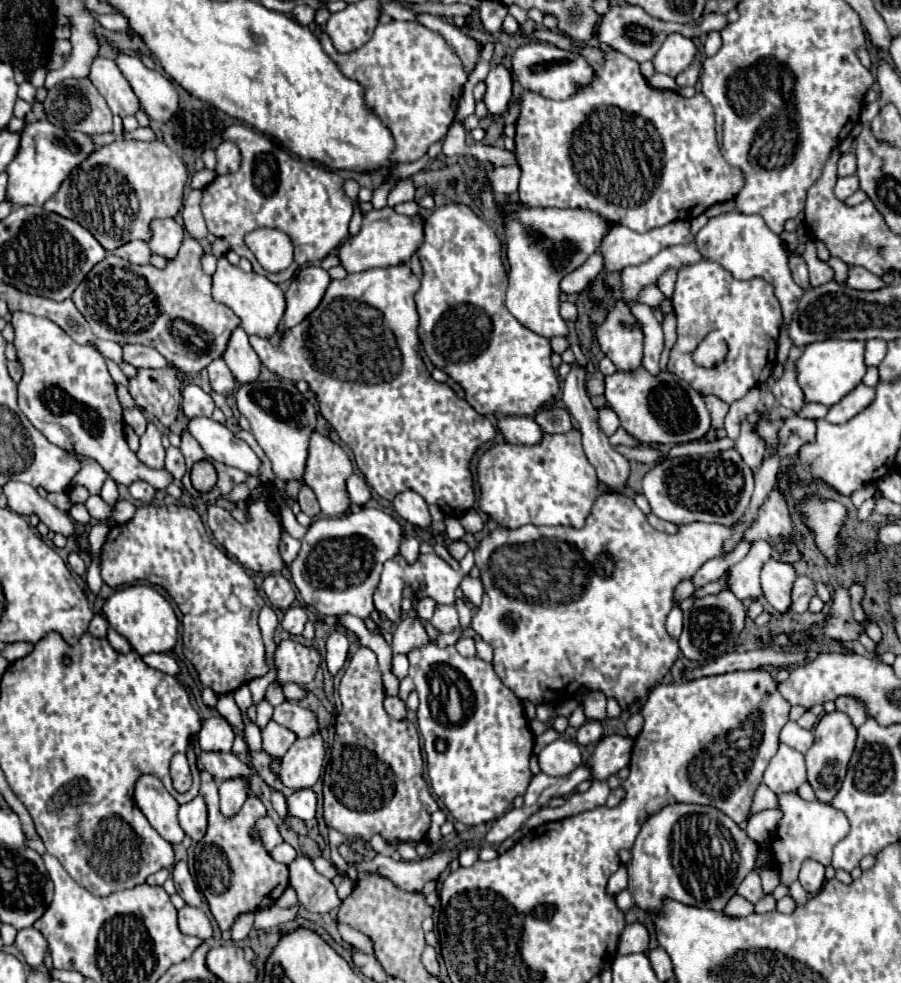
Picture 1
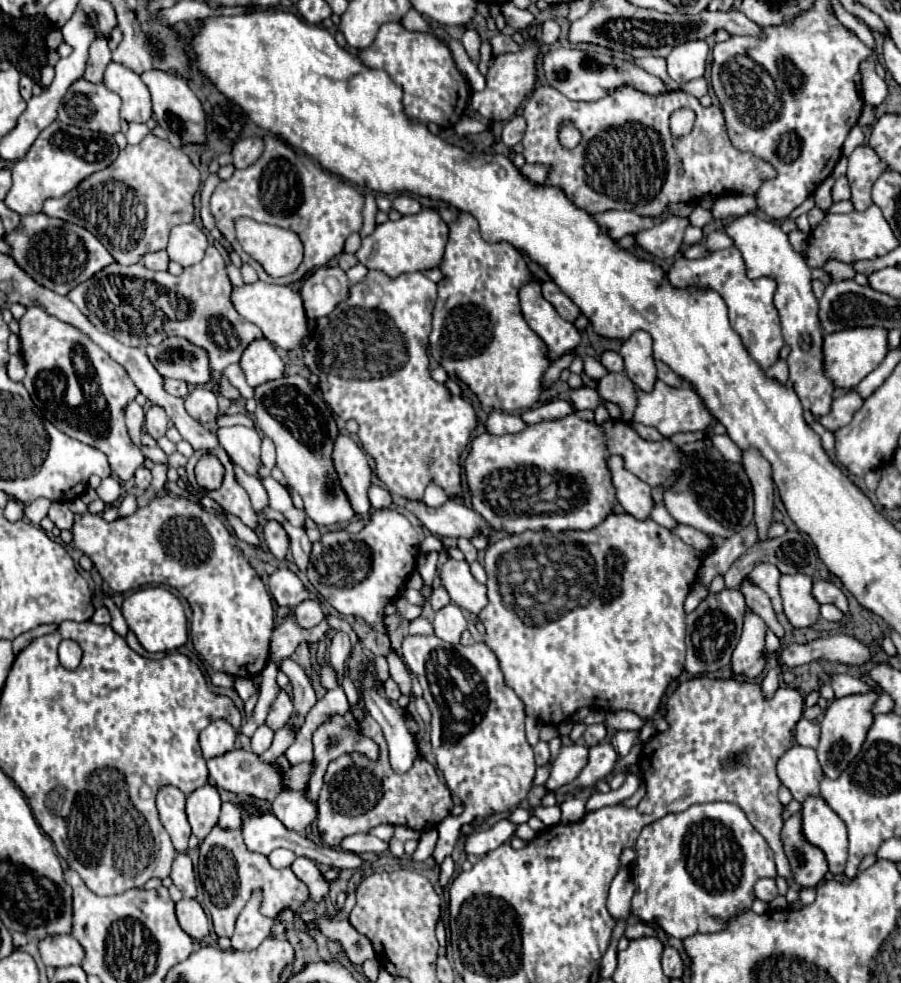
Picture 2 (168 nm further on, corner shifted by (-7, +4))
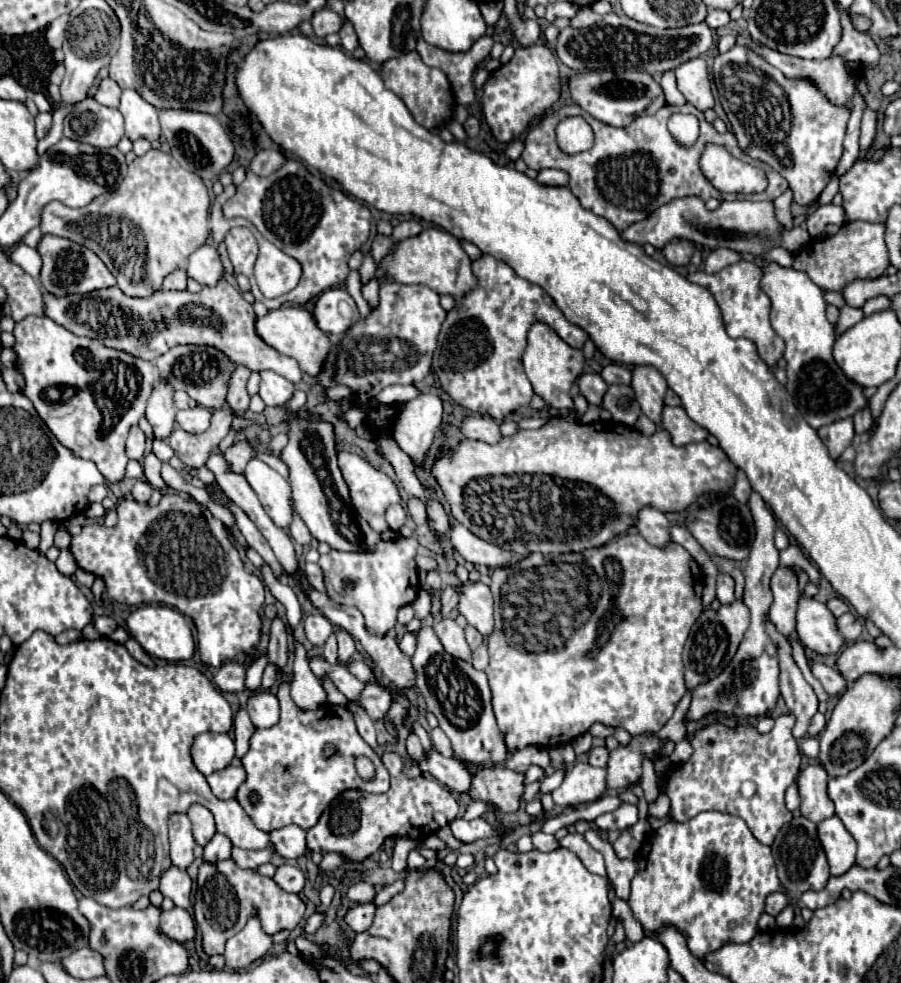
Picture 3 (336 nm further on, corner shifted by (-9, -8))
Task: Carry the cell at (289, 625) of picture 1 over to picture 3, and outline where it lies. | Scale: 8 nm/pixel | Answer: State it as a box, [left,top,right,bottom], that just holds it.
[303,615,333,647]

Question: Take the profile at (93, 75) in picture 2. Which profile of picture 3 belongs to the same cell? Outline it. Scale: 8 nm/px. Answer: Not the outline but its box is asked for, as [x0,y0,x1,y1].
[93,77,121,107]

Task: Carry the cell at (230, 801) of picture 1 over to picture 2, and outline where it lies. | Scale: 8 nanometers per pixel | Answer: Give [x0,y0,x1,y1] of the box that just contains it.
[219,801,241,829]

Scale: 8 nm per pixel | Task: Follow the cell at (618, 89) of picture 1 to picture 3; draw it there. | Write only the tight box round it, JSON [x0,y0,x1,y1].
[523,103,787,231]

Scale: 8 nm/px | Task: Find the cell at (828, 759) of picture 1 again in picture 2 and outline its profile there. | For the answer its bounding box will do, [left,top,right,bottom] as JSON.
[817,693,877,779]

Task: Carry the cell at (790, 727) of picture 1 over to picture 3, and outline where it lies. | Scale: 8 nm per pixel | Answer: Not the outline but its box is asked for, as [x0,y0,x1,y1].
[799,737,819,759]

